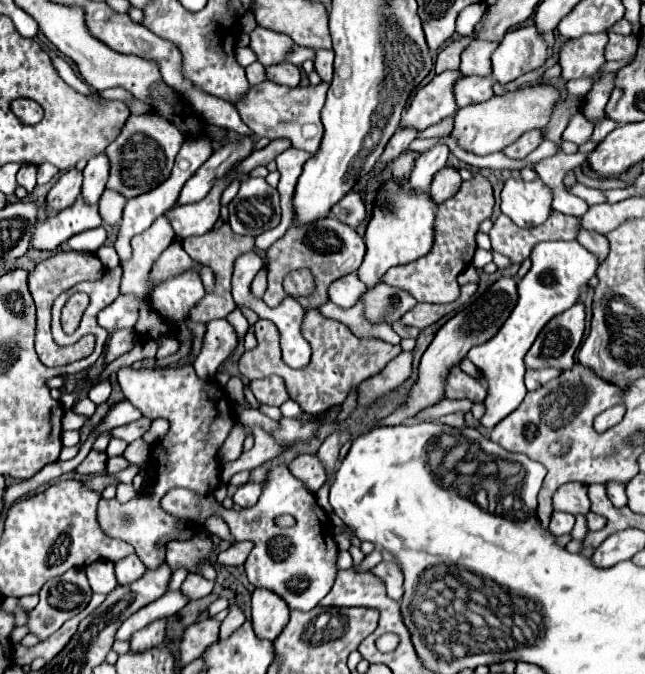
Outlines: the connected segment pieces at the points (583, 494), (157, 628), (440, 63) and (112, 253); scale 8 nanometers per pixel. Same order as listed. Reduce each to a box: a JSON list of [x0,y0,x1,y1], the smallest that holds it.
[[554,482,590,514],[130,618,166,652],[434,42,464,72],[96,246,120,268]]

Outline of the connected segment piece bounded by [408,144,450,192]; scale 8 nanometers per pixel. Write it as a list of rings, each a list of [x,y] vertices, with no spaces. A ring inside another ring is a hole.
[[[434,144],[430,150],[422,152],[416,158],[414,170],[410,174],[410,180],[408,180],[410,186],[416,190],[422,190],[422,192],[428,190],[434,174],[446,166],[448,154],[450,154],[450,150],[446,144]]]

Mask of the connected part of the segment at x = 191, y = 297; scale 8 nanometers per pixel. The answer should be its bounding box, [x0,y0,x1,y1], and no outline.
[150,268,206,322]

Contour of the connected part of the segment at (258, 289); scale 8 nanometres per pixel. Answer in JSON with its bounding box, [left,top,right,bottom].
[250,252,267,298]

